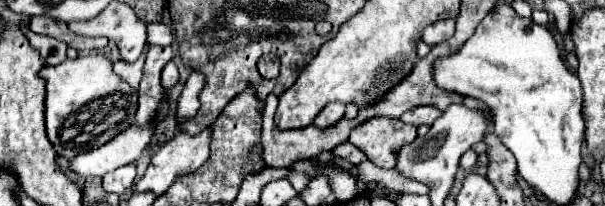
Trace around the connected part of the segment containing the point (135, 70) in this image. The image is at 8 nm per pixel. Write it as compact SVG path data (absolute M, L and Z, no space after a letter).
M146 42L144 50L136 62L128 64L118 61L113 65L114 72L126 81L135 92L138 91L143 76L143 67L149 46L150 44Z

